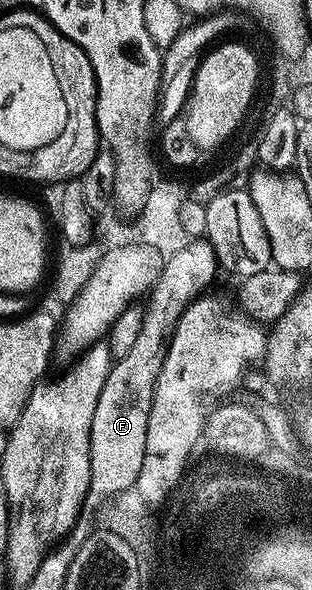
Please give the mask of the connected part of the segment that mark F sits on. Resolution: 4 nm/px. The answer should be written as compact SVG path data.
M206 238L188 239L166 257L163 272L146 297L143 321L137 342L133 342L125 358L115 360L111 372L105 378L105 386L99 395L97 410L91 414L91 457L95 459L95 484L103 476L103 484L111 484L107 476L138 478L142 459L145 458L145 434L149 426L151 400L155 396L155 383L163 365L171 333L183 317L183 311L196 303L200 295L212 287L211 279L217 273L215 250Z

